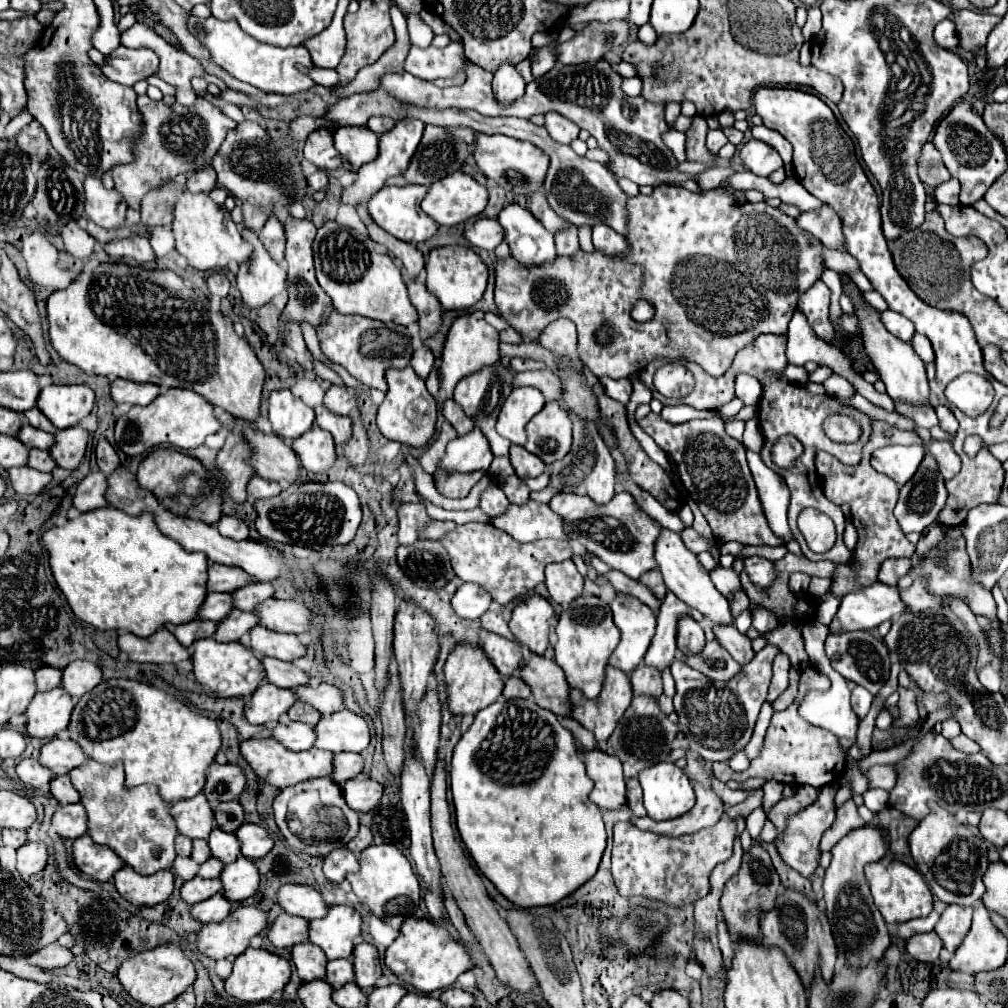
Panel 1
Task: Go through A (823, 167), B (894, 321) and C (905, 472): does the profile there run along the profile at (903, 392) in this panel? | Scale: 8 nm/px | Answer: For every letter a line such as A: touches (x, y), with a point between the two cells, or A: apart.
A: touches (929, 394)
B: touches (890, 332)
C: apart

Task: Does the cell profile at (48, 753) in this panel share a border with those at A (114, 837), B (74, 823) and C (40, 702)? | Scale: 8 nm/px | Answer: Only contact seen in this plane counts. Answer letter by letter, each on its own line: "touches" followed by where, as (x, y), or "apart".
A: touches (76, 766)
B: apart
C: touches (54, 737)

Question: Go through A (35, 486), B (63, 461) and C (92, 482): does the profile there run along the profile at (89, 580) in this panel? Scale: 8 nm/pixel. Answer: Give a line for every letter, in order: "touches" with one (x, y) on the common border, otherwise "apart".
A: apart
B: apart
C: touches (94, 509)

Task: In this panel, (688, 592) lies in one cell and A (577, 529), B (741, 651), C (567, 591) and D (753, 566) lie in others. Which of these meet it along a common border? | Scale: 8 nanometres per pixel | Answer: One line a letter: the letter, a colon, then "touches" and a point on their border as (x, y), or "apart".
A: touches (653, 547)
B: touches (721, 624)
C: apart
D: apart

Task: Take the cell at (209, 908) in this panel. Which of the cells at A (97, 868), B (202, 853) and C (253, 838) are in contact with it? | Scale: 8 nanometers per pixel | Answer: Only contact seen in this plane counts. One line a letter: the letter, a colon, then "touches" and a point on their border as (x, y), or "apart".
A: apart
B: apart
C: apart

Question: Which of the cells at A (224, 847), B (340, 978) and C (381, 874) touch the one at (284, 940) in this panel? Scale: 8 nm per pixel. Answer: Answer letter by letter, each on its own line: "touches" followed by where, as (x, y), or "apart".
A: apart
B: apart
C: apart

